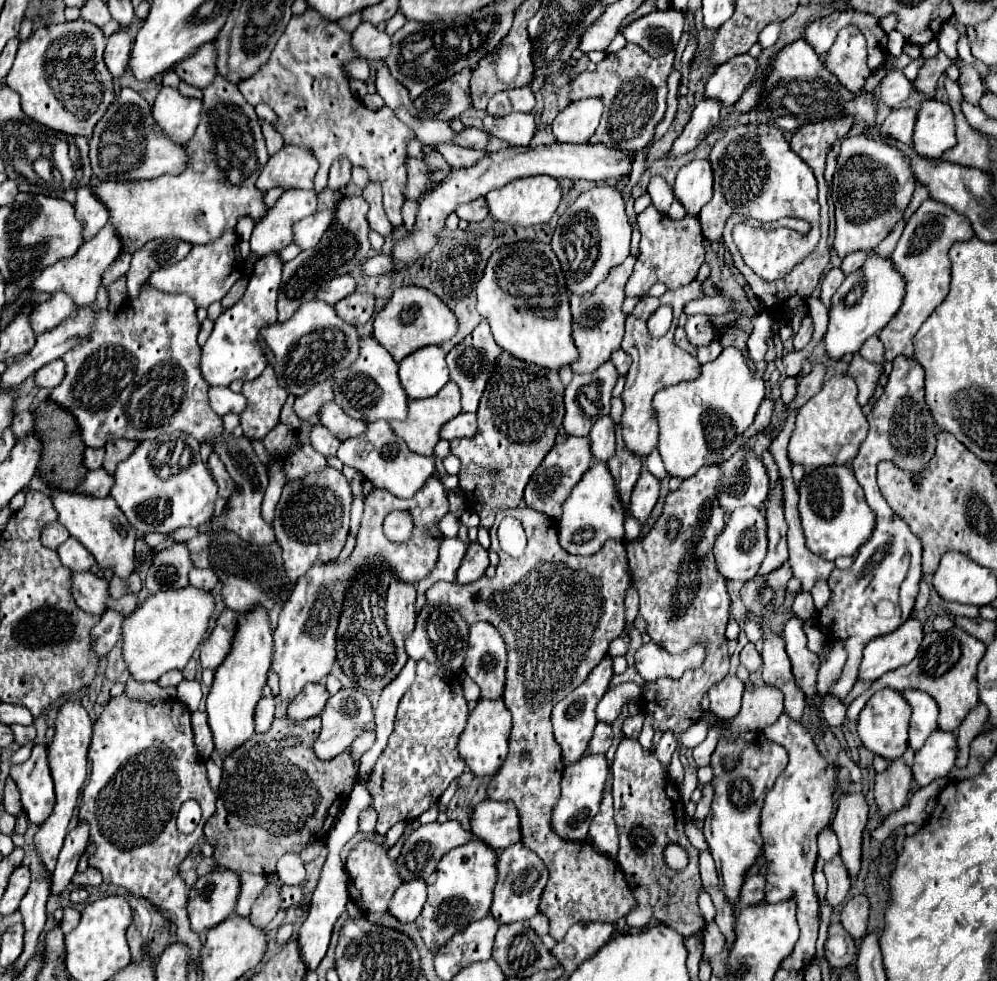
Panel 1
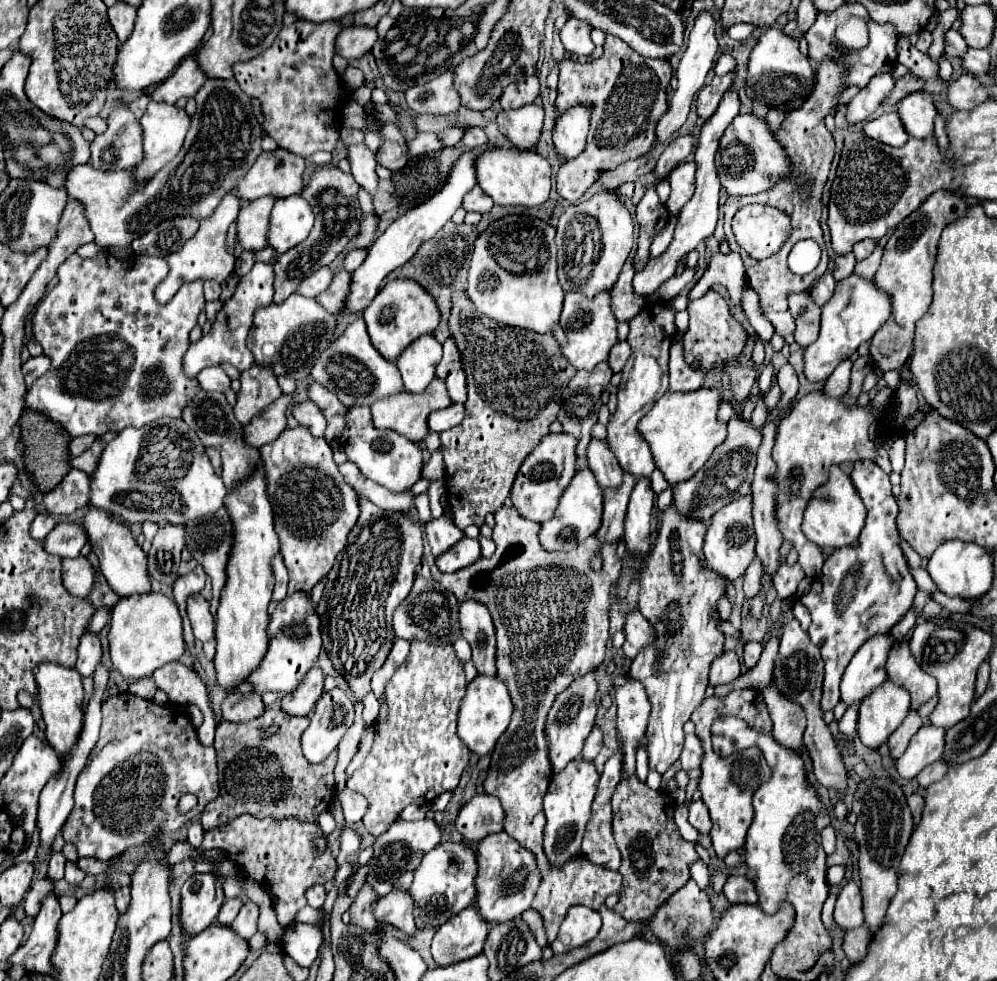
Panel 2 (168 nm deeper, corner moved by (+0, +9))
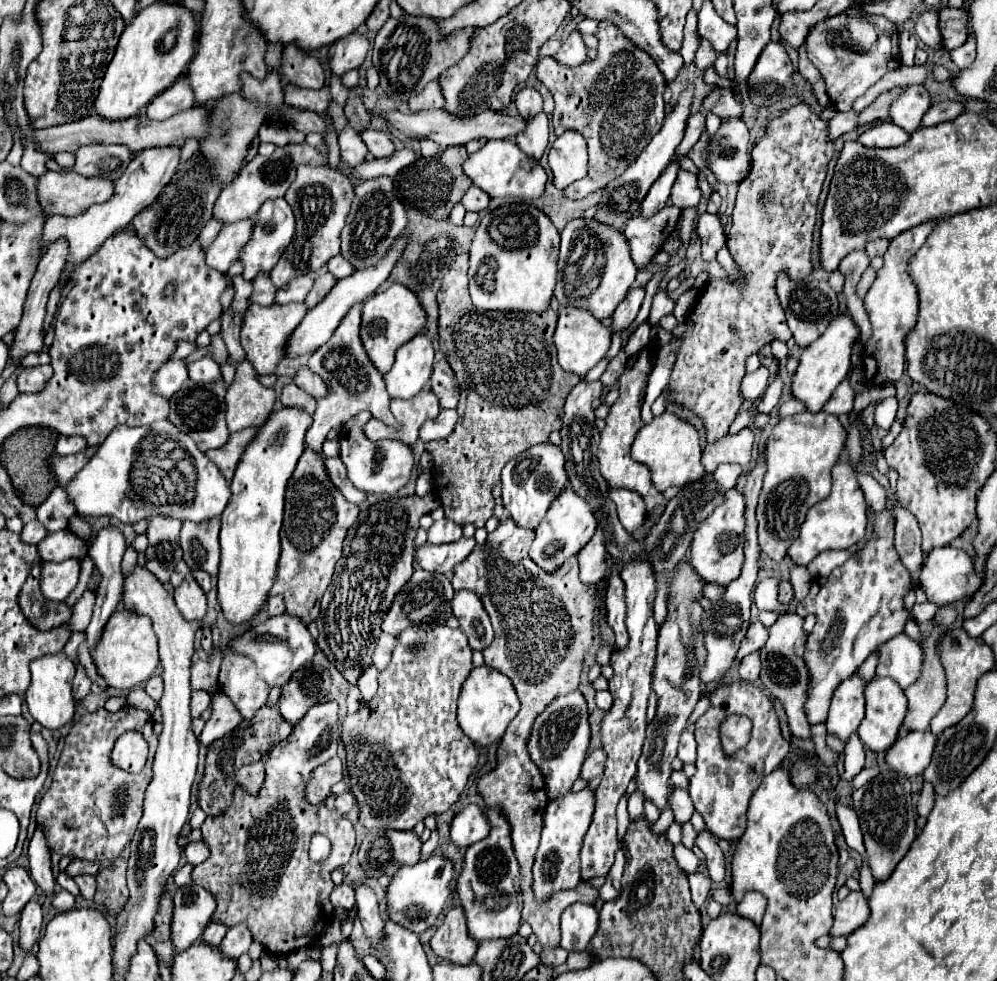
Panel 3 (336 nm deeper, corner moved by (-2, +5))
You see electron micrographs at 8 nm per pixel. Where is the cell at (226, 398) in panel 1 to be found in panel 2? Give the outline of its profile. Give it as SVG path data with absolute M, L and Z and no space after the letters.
M211 366L211 368L201 370L201 374L197 374L197 380L203 390L225 392L231 386L231 378L225 374L225 370L221 366Z

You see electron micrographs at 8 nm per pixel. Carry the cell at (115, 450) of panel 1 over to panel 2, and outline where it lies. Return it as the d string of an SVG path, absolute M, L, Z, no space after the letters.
M97 438L89 450L85 450L81 456L71 458L69 464L71 464L75 470L81 470L81 472L85 472L85 474L91 474L91 472L95 470L95 466L97 466L97 458L99 458L99 454L101 454L103 448L105 448L105 442Z

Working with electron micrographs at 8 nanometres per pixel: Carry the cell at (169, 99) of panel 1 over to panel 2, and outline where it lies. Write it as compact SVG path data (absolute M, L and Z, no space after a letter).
M151 100L151 104L147 106L147 112L139 120L139 124L143 128L143 160L133 168L133 176L135 176L135 184L145 184L147 178L153 178L153 174L157 174L157 170L161 170L167 162L171 162L177 156L177 152L183 146L191 120L185 114L185 110Z

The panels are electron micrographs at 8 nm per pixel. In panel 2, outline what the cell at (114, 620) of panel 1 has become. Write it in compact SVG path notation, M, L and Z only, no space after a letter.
M83 634L81 636L81 644L77 648L77 672L85 678L85 676L91 676L93 670L97 668L101 660L101 642L97 638L97 634Z

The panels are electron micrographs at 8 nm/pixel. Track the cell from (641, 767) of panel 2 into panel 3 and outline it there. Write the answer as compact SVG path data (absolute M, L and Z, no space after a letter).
M637 790L629 796L629 816L631 816L631 820L635 820L635 818L641 818L643 816L643 796L639 796L637 794Z

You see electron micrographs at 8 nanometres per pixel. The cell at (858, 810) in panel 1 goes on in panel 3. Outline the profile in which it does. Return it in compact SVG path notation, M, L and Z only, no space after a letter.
M797 614L779 616L777 622L769 628L769 640L761 648L761 682L771 696L783 702L791 734L799 740L811 740L811 724L807 722L805 702L809 690L809 670L803 660L807 634L803 632L803 618Z

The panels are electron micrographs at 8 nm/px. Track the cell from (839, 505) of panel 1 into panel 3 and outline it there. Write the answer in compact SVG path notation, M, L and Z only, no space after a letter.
M841 458L833 466L833 490L831 490L831 494L825 500L821 500L819 504L815 504L813 508L809 508L807 518L801 526L801 534L789 548L789 556L799 566L805 566L823 550L851 548L861 538L865 538L865 528L867 528L867 504L865 504L863 492L855 480L853 468L849 466L847 458Z

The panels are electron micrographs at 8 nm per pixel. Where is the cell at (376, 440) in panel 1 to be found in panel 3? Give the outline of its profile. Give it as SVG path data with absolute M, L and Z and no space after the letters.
M359 412L353 416L339 432L339 444L341 444L341 462L347 466L347 474L359 490L367 490L367 494L383 492L383 494L395 494L399 488L403 488L413 472L415 456L411 446L399 442L399 440L379 440L371 442L363 434L363 426L369 420L369 412Z

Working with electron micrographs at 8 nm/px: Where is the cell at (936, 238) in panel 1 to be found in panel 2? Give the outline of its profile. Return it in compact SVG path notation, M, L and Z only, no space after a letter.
M939 190L931 194L917 212L905 218L895 228L893 236L887 240L881 266L875 274L875 286L879 286L879 290L885 290L891 296L893 310L889 314L889 322L885 322L885 326L881 326L881 330L877 330L877 334L871 338L871 358L875 360L875 366L881 372L899 370L907 362L913 350L915 324L931 304L933 264L939 236L943 228L957 216L965 214L965 210L967 210L965 198L947 190Z

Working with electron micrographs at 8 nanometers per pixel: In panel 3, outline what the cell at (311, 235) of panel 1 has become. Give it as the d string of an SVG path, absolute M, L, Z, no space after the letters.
M279 198L279 200L267 200L259 214L257 214L257 222L255 222L255 230L253 230L253 236L251 236L251 242L247 242L247 246L243 248L243 254L241 254L241 262L245 266L243 270L243 278L245 280L251 280L255 278L259 272L269 272L281 258L283 250L289 246L291 238L295 236L295 218L293 218L293 212L291 212L291 206L285 202L285 198Z

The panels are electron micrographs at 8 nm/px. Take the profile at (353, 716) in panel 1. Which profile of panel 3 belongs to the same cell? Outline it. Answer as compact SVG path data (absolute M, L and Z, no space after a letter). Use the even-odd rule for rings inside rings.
M335 700L315 704L313 708L309 708L305 718L295 726L291 738L275 746L273 752L269 754L267 778L259 796L249 796L243 794L243 790L235 790L231 808L227 808L221 814L221 818L207 818L201 826L201 838L207 844L211 856L203 864L195 866L193 882L203 886L215 896L217 910L213 914L213 920L223 922L225 926L235 926L237 922L247 924L253 938L259 940L269 954L287 954L297 948L319 942L319 936L333 918L329 894L335 884L331 880L331 870L341 868L343 864L349 862L349 856L355 846L355 830L345 814L329 812L325 806L307 806L307 802L303 802L301 792L309 778L309 772L337 754L339 740L341 740L339 704ZM315 832L325 834L333 844L331 856L323 866L311 864L307 860L309 840Z

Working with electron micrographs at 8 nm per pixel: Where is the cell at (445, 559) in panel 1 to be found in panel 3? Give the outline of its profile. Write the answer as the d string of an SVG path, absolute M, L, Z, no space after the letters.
M443 518L429 528L427 542L429 544L449 544L449 542L457 542L461 536L463 536L461 526L451 522L449 518Z

